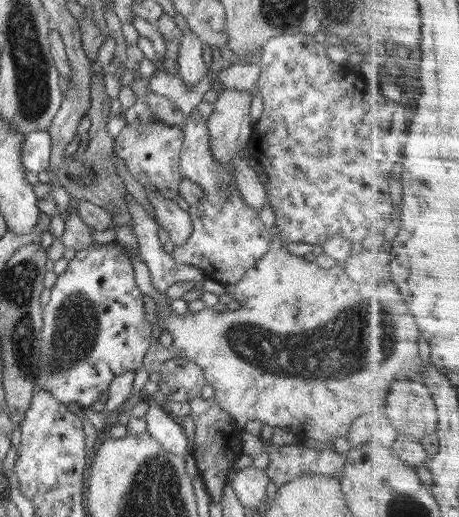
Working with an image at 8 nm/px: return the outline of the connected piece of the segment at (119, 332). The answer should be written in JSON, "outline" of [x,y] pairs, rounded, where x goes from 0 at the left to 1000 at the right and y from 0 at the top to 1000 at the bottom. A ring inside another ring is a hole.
{"outline":[[[248,470],[198,474],[168,485],[148,520],[129,532],[109,559],[107,576],[94,588],[94,640],[89,644],[94,710],[81,725],[78,752],[94,750],[142,783],[170,779],[198,787],[218,760],[235,756],[242,737],[277,718],[309,712],[312,689],[331,660],[333,632],[316,617],[314,571],[296,551],[292,511],[268,489],[261,474]]]}

